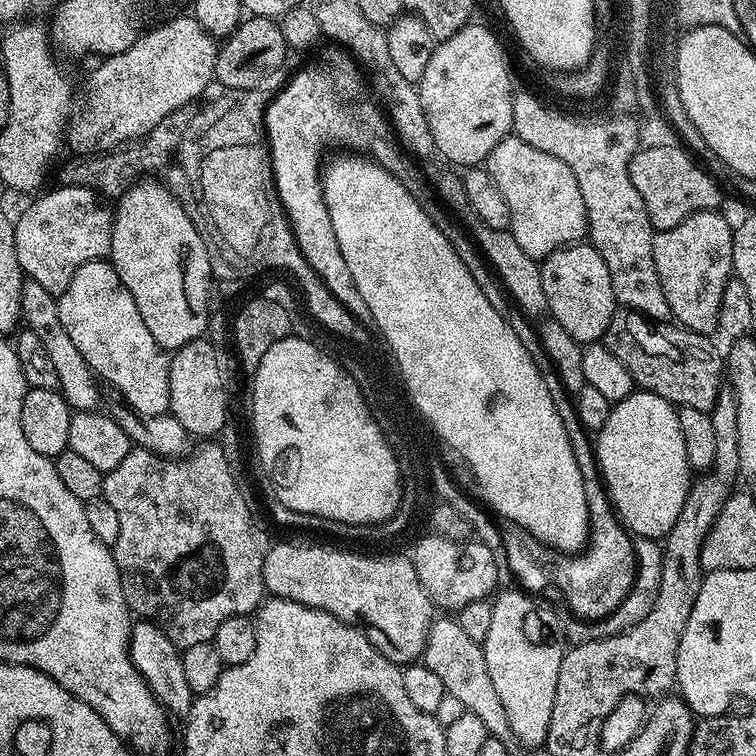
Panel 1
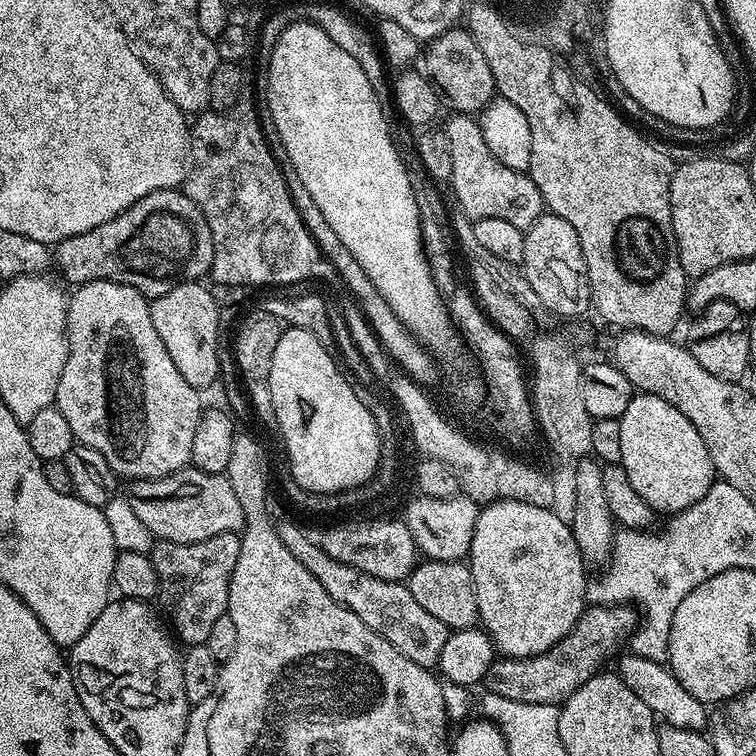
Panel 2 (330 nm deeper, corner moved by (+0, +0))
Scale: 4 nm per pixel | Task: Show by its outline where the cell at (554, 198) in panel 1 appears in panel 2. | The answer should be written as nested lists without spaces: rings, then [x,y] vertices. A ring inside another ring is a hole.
[[[452,114],[442,128],[442,135],[448,140],[451,165],[453,166],[450,186],[456,195],[455,207],[465,212],[475,222],[482,218],[502,218],[521,230],[526,230],[546,209],[544,199],[534,186],[527,172],[510,170],[502,166],[486,146],[479,123],[468,114]]]

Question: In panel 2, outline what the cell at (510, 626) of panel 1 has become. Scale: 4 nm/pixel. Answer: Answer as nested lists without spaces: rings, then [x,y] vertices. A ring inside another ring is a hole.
[[[495,500],[492,504],[483,505],[479,509],[476,518],[472,548],[468,552],[466,563],[474,574],[474,590],[478,594],[479,623],[484,631],[487,632],[489,638],[491,638],[492,643],[495,644],[496,651],[501,657],[530,658],[550,650],[559,640],[566,638],[566,634],[570,634],[570,630],[576,625],[578,618],[583,614],[586,607],[586,576],[584,576],[586,561],[584,555],[579,550],[578,542],[575,541],[571,523],[559,511],[551,508],[530,506],[526,502],[518,502],[517,500]]]

